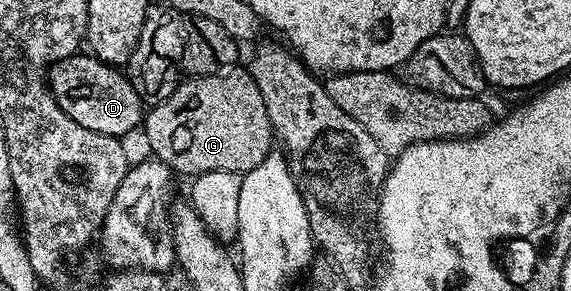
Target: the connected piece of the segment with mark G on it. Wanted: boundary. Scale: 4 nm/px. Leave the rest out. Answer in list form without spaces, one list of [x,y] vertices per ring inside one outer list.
[[[231,67],[213,77],[183,80],[168,99],[157,102],[151,109],[154,110],[151,113],[149,110],[144,117],[146,141],[154,152],[151,154],[175,174],[187,173],[190,179],[208,171],[232,171],[239,175],[252,171],[264,163],[272,151],[270,144],[276,141],[275,129],[268,119],[268,107],[264,107],[264,95],[260,95],[260,87],[256,87],[256,79],[252,79],[246,67]]]

